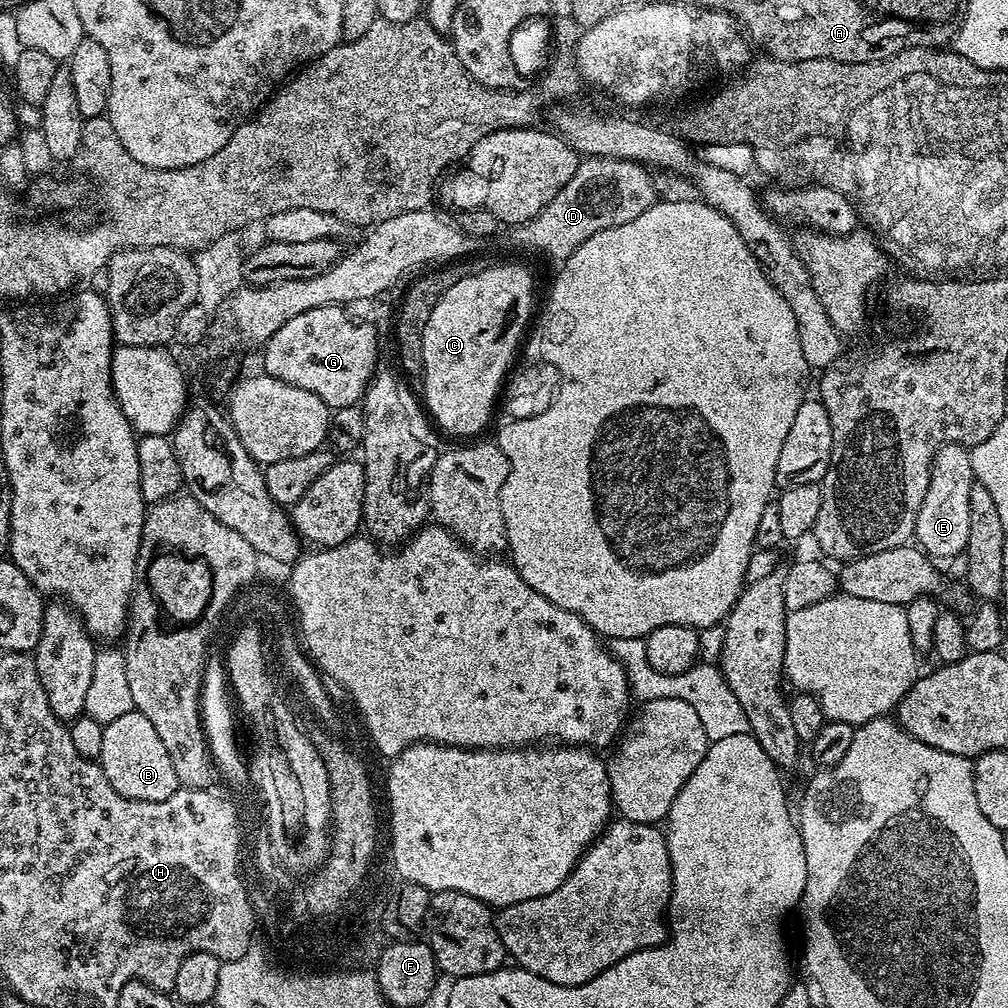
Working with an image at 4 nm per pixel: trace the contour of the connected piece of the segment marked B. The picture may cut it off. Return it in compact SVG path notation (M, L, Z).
M135 710L104 725L102 754L98 763L110 786L131 800L162 802L181 787L178 775L174 774L170 754L166 754L166 746L162 738L158 738L158 730L154 730L148 719Z

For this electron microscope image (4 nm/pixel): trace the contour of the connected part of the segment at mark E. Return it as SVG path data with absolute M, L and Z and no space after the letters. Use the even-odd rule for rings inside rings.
M943 444L936 451L936 457L932 459L930 484L926 490L926 498L922 498L922 506L918 510L914 533L915 543L929 556L939 558L939 556L958 555L957 557L959 557L965 551L974 519L974 513L972 513L972 484L974 488L971 451L962 444Z

